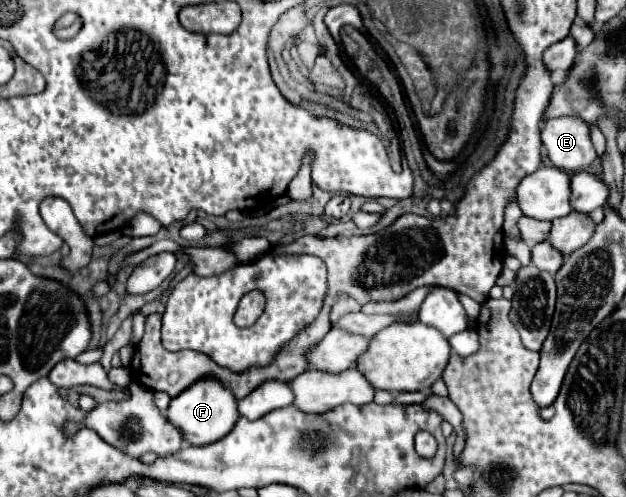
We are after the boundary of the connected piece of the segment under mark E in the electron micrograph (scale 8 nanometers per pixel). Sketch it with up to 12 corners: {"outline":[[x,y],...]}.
{"outline":[[548,118],[540,130],[552,166],[580,172],[596,160],[582,118]]}

